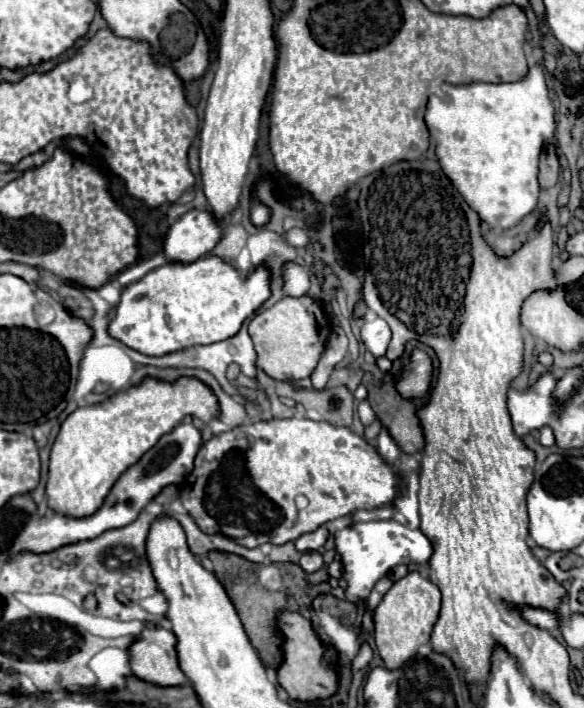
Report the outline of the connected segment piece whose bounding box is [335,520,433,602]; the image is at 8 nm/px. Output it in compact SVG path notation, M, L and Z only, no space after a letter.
M375 520L375 522L359 522L349 524L335 532L335 550L341 556L343 578L347 580L347 600L357 602L359 598L367 598L379 578L387 576L389 570L397 564L413 562L425 564L433 554L433 546L421 530L407 528L395 520Z

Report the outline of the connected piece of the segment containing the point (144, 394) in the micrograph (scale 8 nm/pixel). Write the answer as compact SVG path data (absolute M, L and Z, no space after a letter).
M181 376L175 382L145 378L111 398L71 412L53 442L49 460L49 508L67 516L91 516L115 480L133 466L155 442L171 432L185 416L211 422L219 416L219 400L199 378Z

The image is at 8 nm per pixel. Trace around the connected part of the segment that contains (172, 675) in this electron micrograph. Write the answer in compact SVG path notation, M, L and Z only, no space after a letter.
M159 626L143 628L129 650L133 676L153 686L183 686L187 678L175 662L175 634Z

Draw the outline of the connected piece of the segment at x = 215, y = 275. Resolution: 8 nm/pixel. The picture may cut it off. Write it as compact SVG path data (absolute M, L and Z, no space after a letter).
M213 254L189 264L169 262L123 288L123 298L115 308L109 334L125 346L149 356L221 342L235 336L241 324L271 296L269 282L271 272L267 266L257 266L241 274L233 264Z

